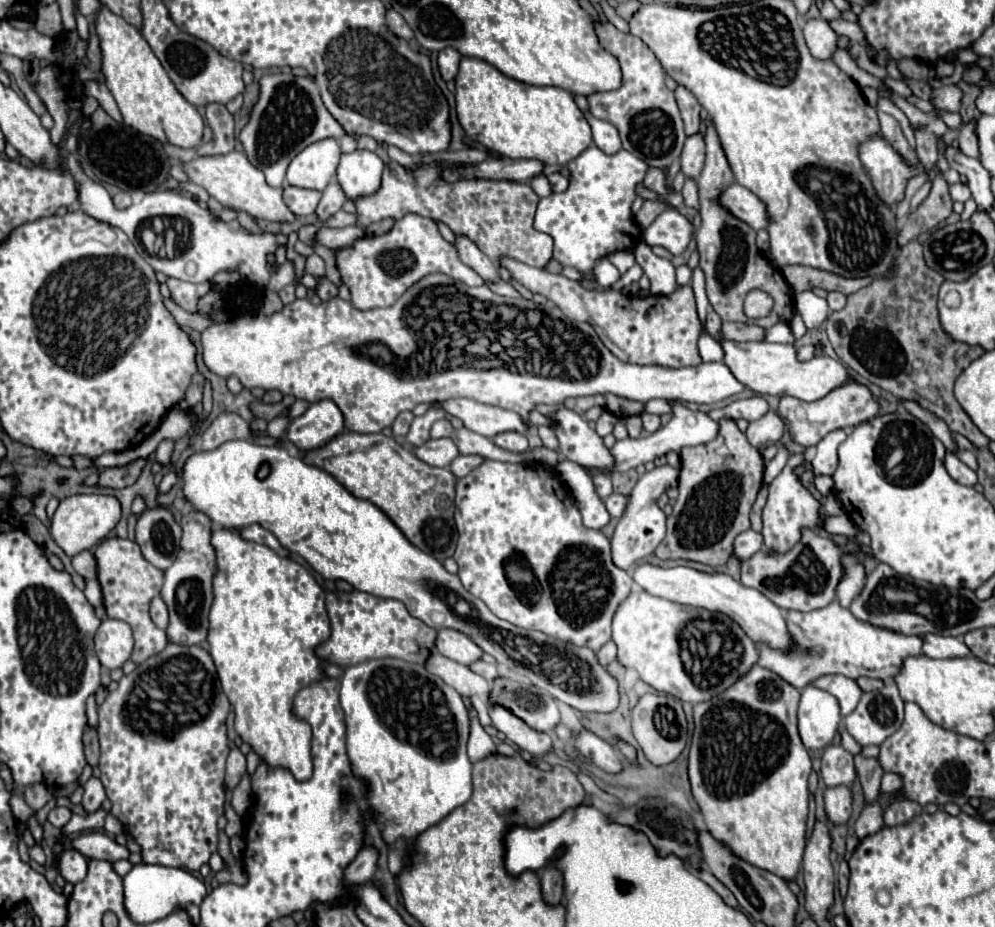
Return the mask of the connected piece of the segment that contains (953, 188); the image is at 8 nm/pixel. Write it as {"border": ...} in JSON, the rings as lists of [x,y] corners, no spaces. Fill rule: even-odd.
{"border":[[[964,183],[948,185],[948,191],[950,191],[952,201],[962,201],[962,203],[966,203],[966,201],[972,197],[972,195],[970,195],[970,189],[968,189]]]}

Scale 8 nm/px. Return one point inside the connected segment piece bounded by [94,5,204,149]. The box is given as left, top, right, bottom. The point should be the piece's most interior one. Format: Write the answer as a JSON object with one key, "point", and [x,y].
{"point":[148,101]}

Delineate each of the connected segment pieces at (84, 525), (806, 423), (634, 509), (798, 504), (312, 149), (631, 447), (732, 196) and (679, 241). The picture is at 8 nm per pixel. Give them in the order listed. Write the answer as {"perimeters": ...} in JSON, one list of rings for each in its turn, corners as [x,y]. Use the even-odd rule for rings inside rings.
{"perimeters":[[[[74,495],[60,501],[52,521],[50,521],[50,535],[60,549],[68,557],[74,557],[86,549],[92,549],[98,541],[102,541],[114,525],[120,521],[120,503],[116,497],[110,495]]],[[[854,379],[846,381],[842,387],[834,389],[832,393],[828,393],[826,397],[822,397],[814,403],[804,403],[794,397],[780,399],[780,413],[788,421],[788,433],[792,435],[792,441],[802,447],[818,445],[820,439],[834,429],[848,429],[848,427],[856,427],[864,421],[870,421],[878,415],[878,409],[880,409],[878,401],[870,393],[870,389]]],[[[664,465],[664,467],[654,467],[652,471],[644,473],[636,487],[632,489],[630,493],[630,501],[628,501],[628,507],[622,515],[622,519],[618,521],[616,525],[616,531],[610,539],[610,545],[612,545],[612,559],[614,559],[614,565],[624,569],[624,571],[630,571],[636,561],[648,557],[654,553],[654,549],[658,547],[658,543],[664,539],[666,535],[666,515],[664,511],[658,507],[658,497],[670,489],[670,487],[676,487],[678,485],[678,469],[670,467],[670,465]]],[[[782,471],[770,483],[768,503],[766,503],[764,513],[762,513],[762,521],[764,521],[764,529],[762,529],[764,545],[770,551],[776,551],[776,553],[790,551],[800,541],[802,527],[814,527],[814,525],[818,525],[818,507],[820,507],[820,503],[810,495],[810,491],[804,489],[804,485],[790,483],[786,479],[786,471]]],[[[322,139],[298,153],[286,173],[290,185],[322,191],[336,175],[340,151],[336,139]]],[[[668,401],[668,403],[674,409],[674,415],[664,427],[660,427],[656,433],[652,433],[648,437],[638,437],[638,439],[628,437],[628,439],[616,441],[614,447],[610,447],[610,455],[614,455],[614,471],[634,469],[634,467],[638,467],[642,463],[654,461],[660,455],[666,455],[668,451],[680,451],[686,445],[702,445],[702,443],[712,441],[718,435],[718,423],[712,421],[706,413],[686,409],[676,401]]],[[[734,183],[730,185],[722,197],[720,197],[720,203],[732,211],[734,217],[742,219],[744,223],[748,223],[752,229],[766,229],[768,223],[770,223],[770,217],[768,217],[768,209],[766,205],[752,193],[748,191],[746,187]]],[[[676,209],[662,211],[656,221],[644,231],[644,243],[660,245],[672,255],[680,255],[694,235],[694,225]]]]}

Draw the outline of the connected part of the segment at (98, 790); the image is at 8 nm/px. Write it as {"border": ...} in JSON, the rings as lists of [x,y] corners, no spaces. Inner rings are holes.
{"border":[[[96,777],[88,779],[84,783],[84,797],[82,797],[82,807],[86,809],[86,813],[98,811],[104,799],[106,799],[106,793],[104,793],[104,787],[102,787],[100,779],[96,779]]]}

